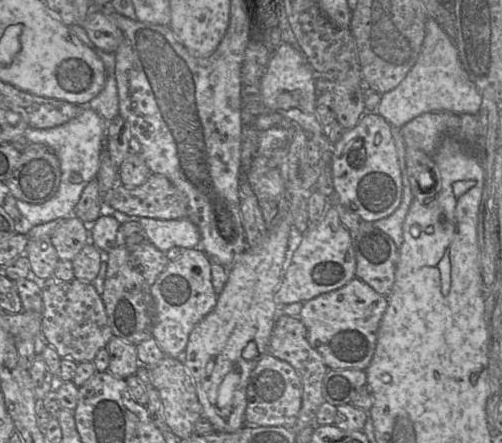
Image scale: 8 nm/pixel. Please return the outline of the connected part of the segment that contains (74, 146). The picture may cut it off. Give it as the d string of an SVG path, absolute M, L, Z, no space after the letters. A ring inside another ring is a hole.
M89 106L70 121L47 129L28 128L24 137L30 144L41 143L48 146L58 157L61 169L60 185L55 195L41 204L30 204L16 200L16 207L27 226L45 224L57 219L67 219L73 215L83 189L97 177L100 168L100 154L105 147L107 121Z

